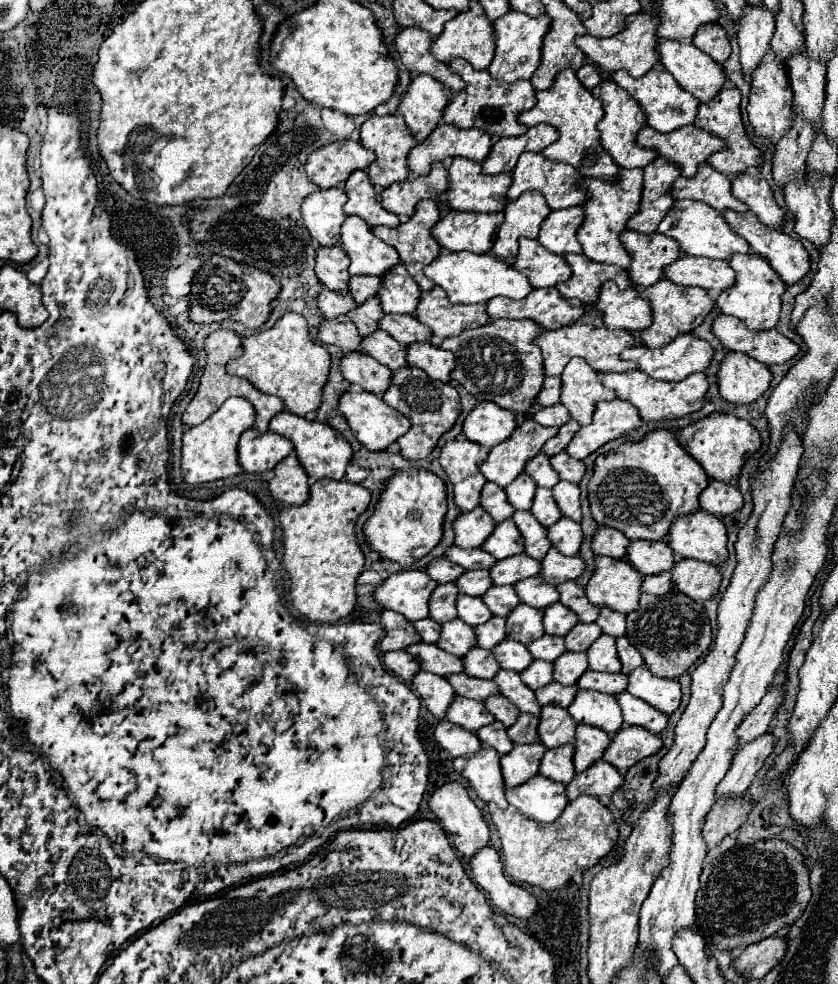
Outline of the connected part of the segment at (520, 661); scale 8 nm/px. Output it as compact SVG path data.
M512 639L500 641L500 645L496 645L496 649L492 649L492 653L502 669L512 669L516 673L520 673L522 669L526 669L532 663L532 655L530 655L528 647L522 643L516 643Z

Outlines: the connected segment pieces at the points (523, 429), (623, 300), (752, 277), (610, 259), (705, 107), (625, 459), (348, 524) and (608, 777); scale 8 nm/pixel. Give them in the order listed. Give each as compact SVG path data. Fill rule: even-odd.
M524 419L522 425L516 427L516 433L508 437L508 441L502 441L490 449L488 459L480 463L482 475L500 487L506 487L524 471L526 461L540 453L544 441L556 433L558 429L538 425L532 419Z
M606 281L600 287L596 309L604 317L608 329L642 331L652 323L652 309L634 287L618 289L614 281Z
M736 253L732 257L730 267L736 271L736 285L732 289L724 289L718 297L718 307L722 313L734 315L746 323L748 329L760 331L760 329L770 329L778 323L780 317L780 307L782 307L782 293L786 289L784 281L776 275L776 271L764 261L764 257L756 253Z
M620 169L616 181L604 181L596 177L584 177L584 185L588 185L588 201L584 201L584 225L576 231L576 239L580 241L584 255L592 261L614 263L618 267L630 265L630 255L624 251L618 241L618 233L626 229L626 221L630 215L638 211L640 195L642 195L642 169Z
M724 87L724 89L720 89L720 93L712 101L700 103L694 125L700 129L706 129L708 133L726 141L726 149L720 149L720 153L712 153L712 157L708 157L708 161L706 161L708 165L718 169L720 173L736 175L736 173L748 171L752 167L758 167L762 163L760 151L750 143L750 139L746 135L742 115L740 115L740 91L736 87Z
M652 429L642 441L622 443L616 451L598 455L588 483L588 501L598 525L614 527L628 539L662 541L676 515L694 513L700 491L708 485L708 475L700 469L668 429Z
M318 479L310 485L310 497L304 505L290 505L280 511L280 527L282 527L282 567L290 575L290 595L292 605L312 621L330 623L338 621L352 613L356 603L356 579L364 569L364 555L354 537L354 523L362 511L366 511L370 503L370 491L358 483L350 481L334 481L334 479Z
M604 759L592 763L586 771L576 773L574 779L566 785L568 799L576 799L582 793L600 797L612 795L622 785L622 775L614 765L608 765Z

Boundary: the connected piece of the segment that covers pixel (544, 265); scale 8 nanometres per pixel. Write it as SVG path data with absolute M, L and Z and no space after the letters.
M520 237L518 243L520 251L512 267L520 269L520 273L524 273L528 281L532 281L532 287L554 287L556 283L566 281L572 275L564 257L542 249L538 241Z

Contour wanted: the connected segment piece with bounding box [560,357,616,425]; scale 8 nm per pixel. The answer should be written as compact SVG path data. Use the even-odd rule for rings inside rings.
M572 357L572 361L568 361L560 379L562 379L560 403L564 403L570 417L576 419L580 425L590 423L594 405L600 399L612 401L616 397L612 389L606 389L600 383L600 375L580 357Z

